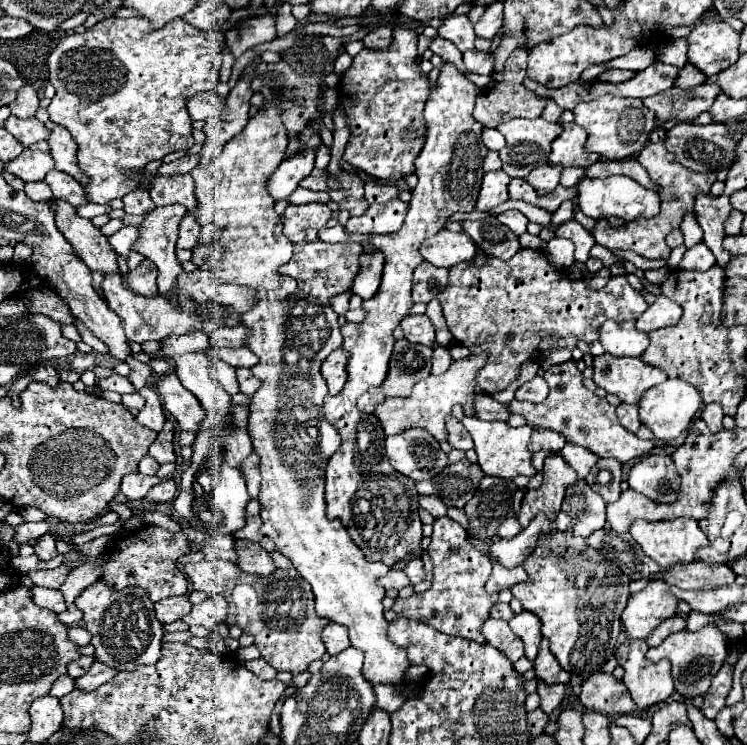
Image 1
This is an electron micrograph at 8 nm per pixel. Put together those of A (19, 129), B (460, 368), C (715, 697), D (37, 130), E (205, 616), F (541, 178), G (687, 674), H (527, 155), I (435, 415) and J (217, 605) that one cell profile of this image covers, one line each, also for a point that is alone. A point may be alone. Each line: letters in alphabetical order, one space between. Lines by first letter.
A D
B I
C
E J
F
G
H

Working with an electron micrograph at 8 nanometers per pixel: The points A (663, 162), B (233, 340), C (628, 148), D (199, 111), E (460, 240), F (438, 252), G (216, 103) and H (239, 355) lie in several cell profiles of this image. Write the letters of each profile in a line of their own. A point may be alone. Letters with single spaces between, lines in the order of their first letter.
A
B
C
D G
E F
H

